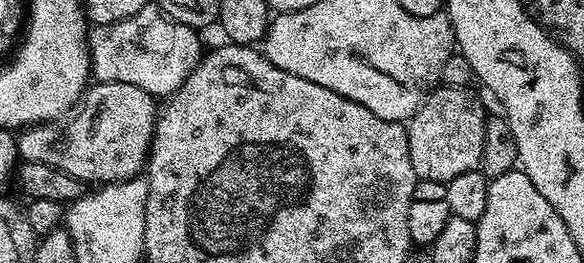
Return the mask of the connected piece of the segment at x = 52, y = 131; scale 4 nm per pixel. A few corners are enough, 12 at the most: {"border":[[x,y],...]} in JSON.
{"border":[[132,83],[91,84],[67,125],[17,134],[19,158],[84,183],[147,168],[160,112]]}

